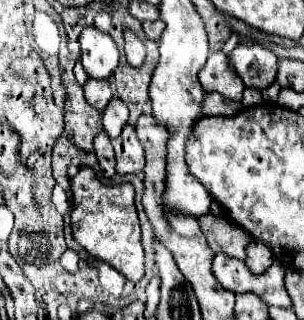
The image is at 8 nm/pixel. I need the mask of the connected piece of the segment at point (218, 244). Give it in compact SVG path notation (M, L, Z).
M205 213L199 217L199 225L207 237L207 243L213 253L227 253L237 259L245 259L245 247L251 241L251 235L233 223L229 217L217 217L213 213Z

